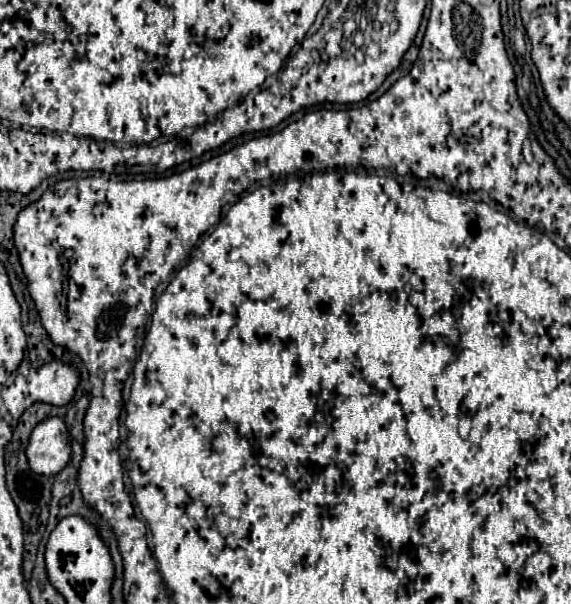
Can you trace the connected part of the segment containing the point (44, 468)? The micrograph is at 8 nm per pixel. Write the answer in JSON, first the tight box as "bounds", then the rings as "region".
{"bounds":[26,418,72,476],"region":[[[46,418],[40,422],[26,450],[30,468],[44,476],[56,476],[66,468],[72,456],[72,440],[62,418]]]}

